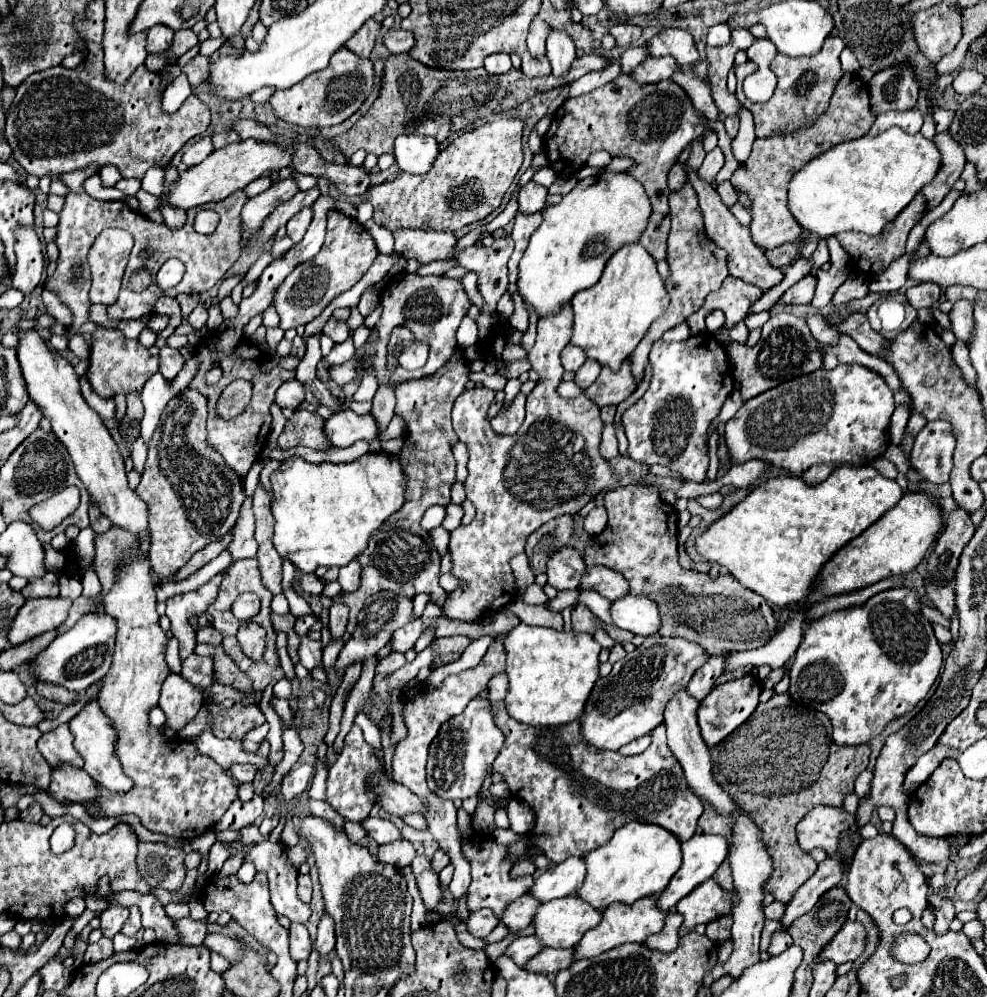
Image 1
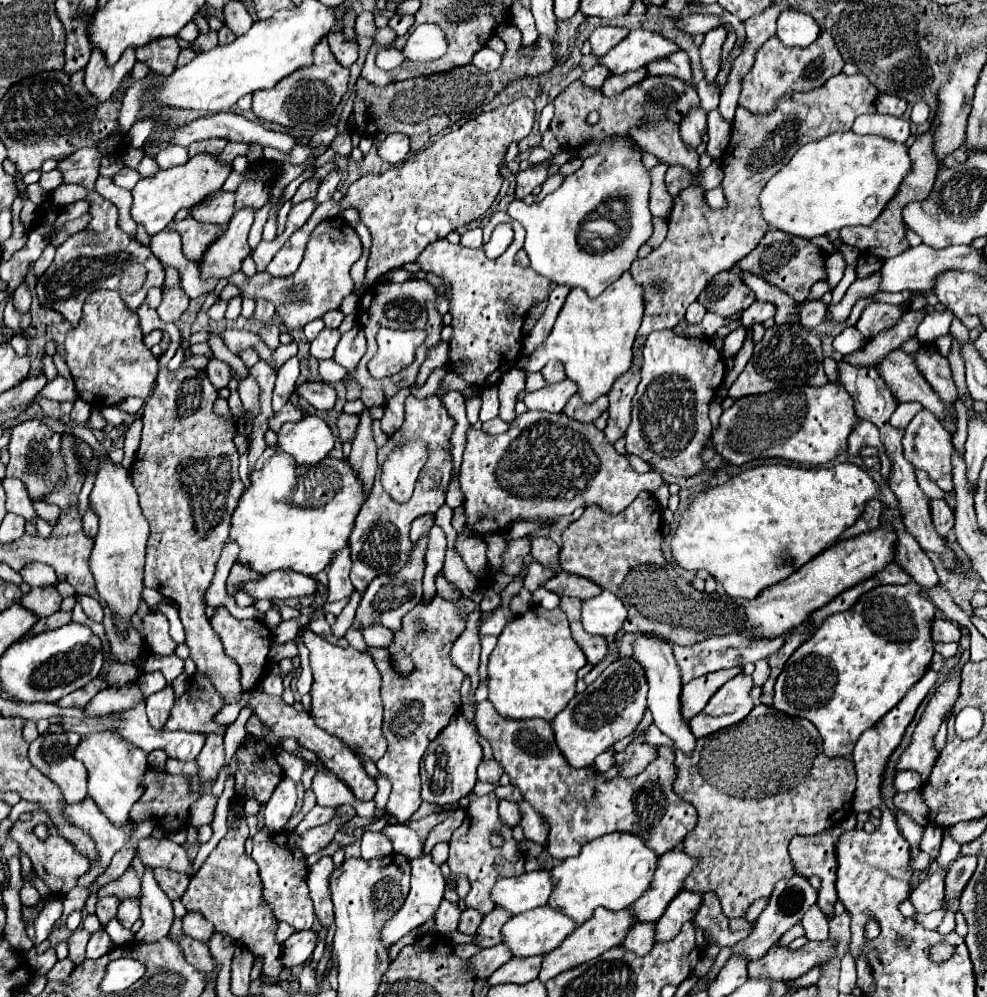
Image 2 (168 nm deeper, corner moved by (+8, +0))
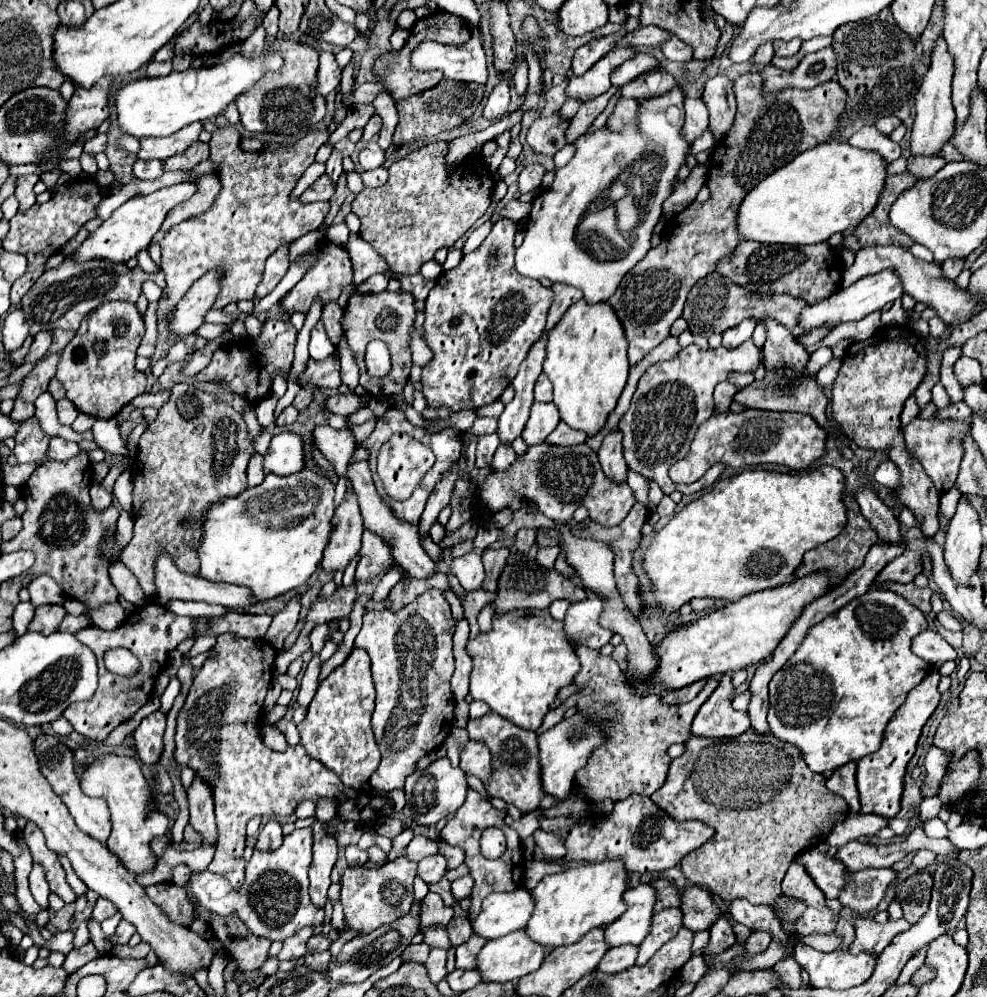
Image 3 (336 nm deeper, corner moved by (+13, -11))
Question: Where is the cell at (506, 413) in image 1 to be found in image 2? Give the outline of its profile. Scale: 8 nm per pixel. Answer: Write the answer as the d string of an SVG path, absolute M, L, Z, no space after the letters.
M494 419L494 421L486 421L486 423L482 423L482 431L484 433L488 433L488 435L498 435L498 433L504 433L504 431L508 431L508 423L504 423L504 421L500 421L500 419Z

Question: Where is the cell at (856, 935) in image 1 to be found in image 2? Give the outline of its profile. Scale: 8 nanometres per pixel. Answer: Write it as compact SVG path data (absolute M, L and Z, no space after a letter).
M810 941L806 947L792 951L788 947L774 945L768 949L760 961L748 963L748 979L768 979L768 981L790 981L808 973L814 965L824 963L834 955L834 941L816 943Z

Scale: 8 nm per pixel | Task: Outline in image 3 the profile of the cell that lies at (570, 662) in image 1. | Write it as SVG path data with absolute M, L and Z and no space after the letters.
M511 610L501 618L495 616L493 630L469 640L467 652L473 658L469 686L473 700L483 700L493 712L527 730L539 730L545 714L561 704L559 690L569 686L581 668L573 644L567 640L567 636L563 636L563 622L551 618L549 610Z

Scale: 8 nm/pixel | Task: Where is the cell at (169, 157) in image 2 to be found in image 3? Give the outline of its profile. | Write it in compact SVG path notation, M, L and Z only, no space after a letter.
M137 160L133 164L133 174L139 180L157 180L163 174L163 162L161 160Z

